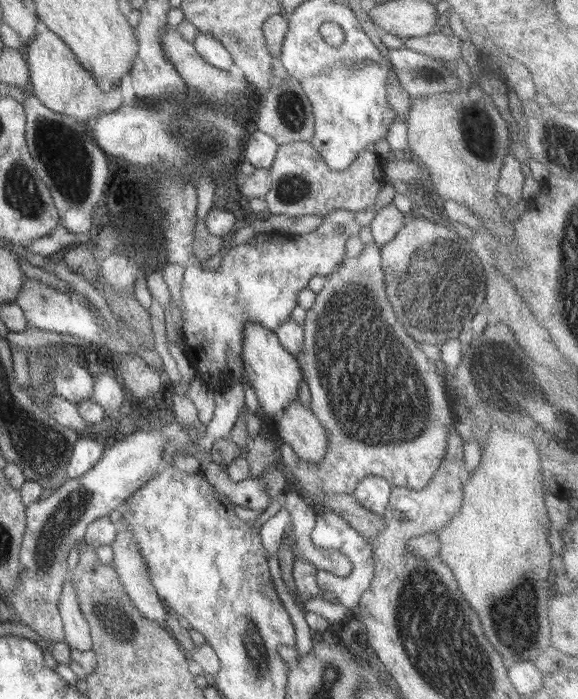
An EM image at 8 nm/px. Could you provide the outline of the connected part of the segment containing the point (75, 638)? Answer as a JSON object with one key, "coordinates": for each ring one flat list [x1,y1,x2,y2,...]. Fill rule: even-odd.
{"coordinates":[[69,579,62,586,62,594,60,594,58,602,63,620,65,643,70,644,72,648,76,648,80,652,92,650,93,640,89,624,80,610,78,596,76,596,74,586]]}

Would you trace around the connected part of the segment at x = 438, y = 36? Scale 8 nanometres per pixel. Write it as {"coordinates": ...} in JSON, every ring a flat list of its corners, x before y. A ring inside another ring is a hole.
{"coordinates":[[441,32,419,38,406,38,402,41,402,46,434,57,434,59,449,62,456,62,460,59,460,52,462,52,462,41,459,38,453,34,446,36]]}

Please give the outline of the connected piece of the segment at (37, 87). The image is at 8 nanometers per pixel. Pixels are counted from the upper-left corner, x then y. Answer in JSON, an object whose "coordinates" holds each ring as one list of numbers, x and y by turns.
{"coordinates":[[41,21,37,24,37,30,24,49,31,70,29,77,34,96,54,112,72,117,83,124,98,117,98,111,116,111,121,104,121,89,112,87,109,92,102,91,96,85,94,75,82,67,74,52,58,35]]}

